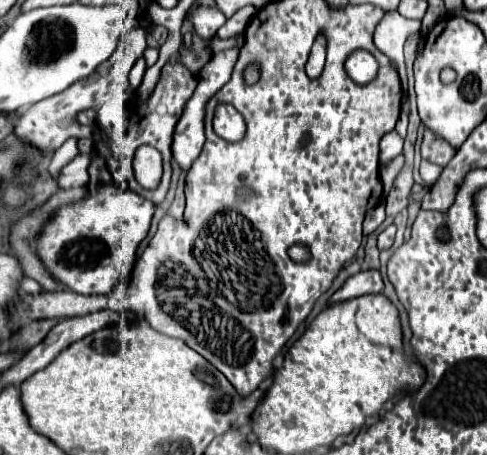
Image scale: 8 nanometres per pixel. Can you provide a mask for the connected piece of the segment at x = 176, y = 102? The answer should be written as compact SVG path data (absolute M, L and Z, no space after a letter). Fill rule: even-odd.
M168 61L168 63L164 65L164 69L162 69L162 77L158 79L158 83L156 83L156 87L154 87L150 99L148 99L146 103L134 107L134 117L132 117L130 123L128 123L126 135L122 137L122 141L120 141L118 145L112 147L114 153L120 153L120 155L122 155L120 163L122 163L122 171L124 171L124 175L126 175L126 179L128 179L130 189L132 189L134 193L138 193L140 197L152 201L154 205L162 203L164 197L166 197L166 193L168 193L170 177L172 177L172 149L170 149L170 147L172 147L172 135L174 135L174 127L176 127L178 119L182 117L182 111L184 111L186 103L188 103L190 97L194 95L194 89L196 89L196 77L194 77L186 67L182 67L182 65L172 65L172 67L170 67L170 61ZM142 143L148 143L148 145L156 147L156 149L162 153L162 157L164 157L164 175L162 175L162 183L160 183L158 189L154 189L154 191L140 189L140 185L138 185L136 179L134 179L132 157L134 157L136 147L140 147Z

